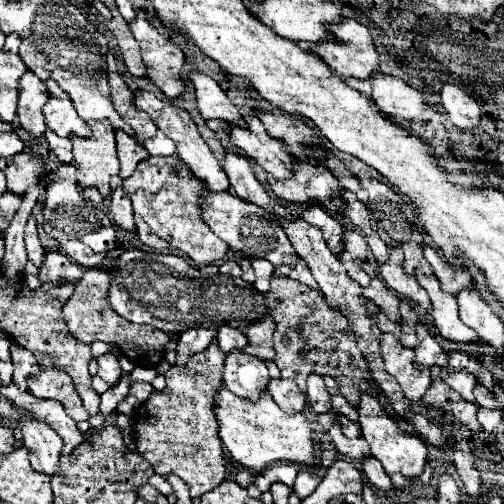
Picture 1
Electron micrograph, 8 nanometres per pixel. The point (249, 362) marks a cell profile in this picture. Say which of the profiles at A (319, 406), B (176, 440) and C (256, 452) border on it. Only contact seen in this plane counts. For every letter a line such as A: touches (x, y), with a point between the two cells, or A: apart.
A: apart
B: touches (223, 370)
C: touches (242, 396)

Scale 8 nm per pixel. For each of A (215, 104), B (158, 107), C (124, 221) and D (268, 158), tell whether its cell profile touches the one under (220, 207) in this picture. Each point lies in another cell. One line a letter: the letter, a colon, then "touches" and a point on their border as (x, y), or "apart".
A: apart
B: touches (217, 192)
C: apart
D: apart

